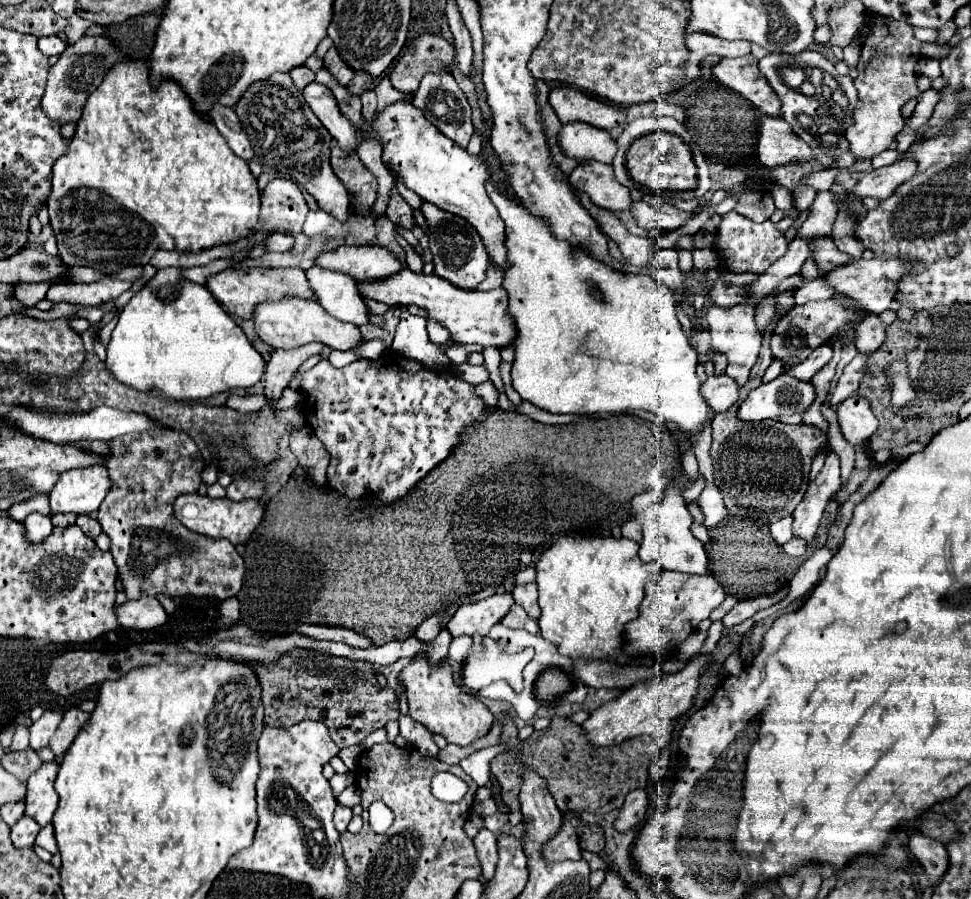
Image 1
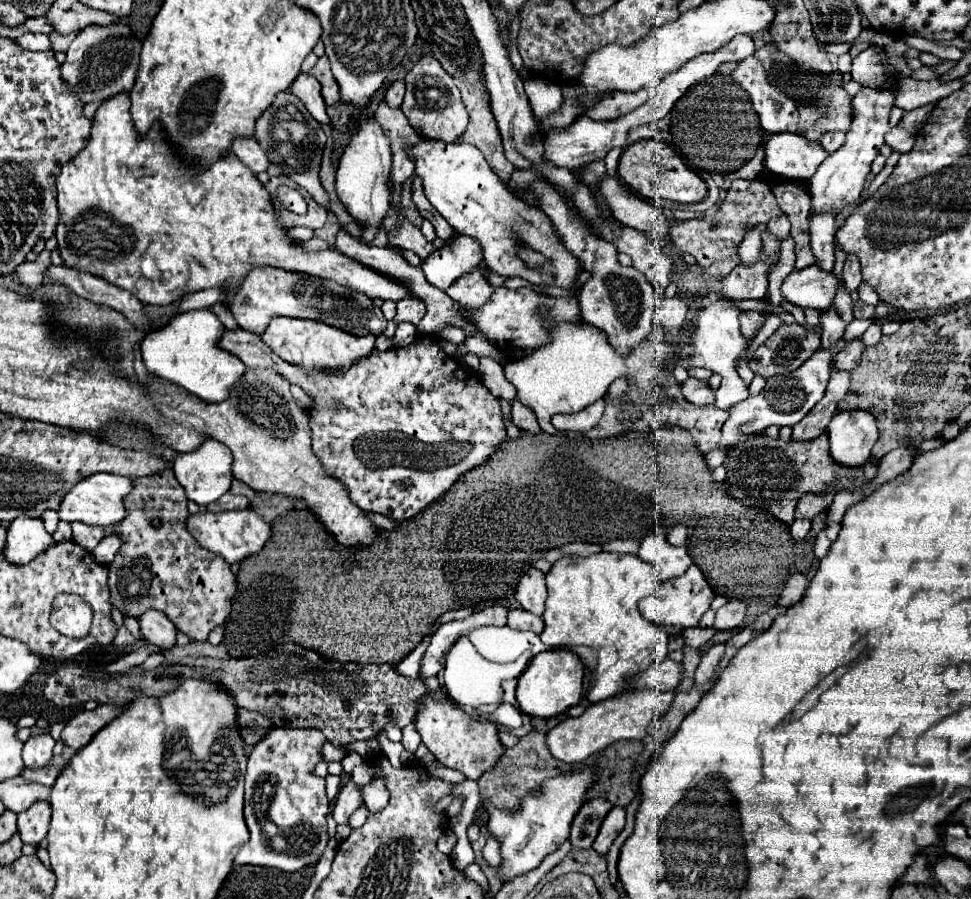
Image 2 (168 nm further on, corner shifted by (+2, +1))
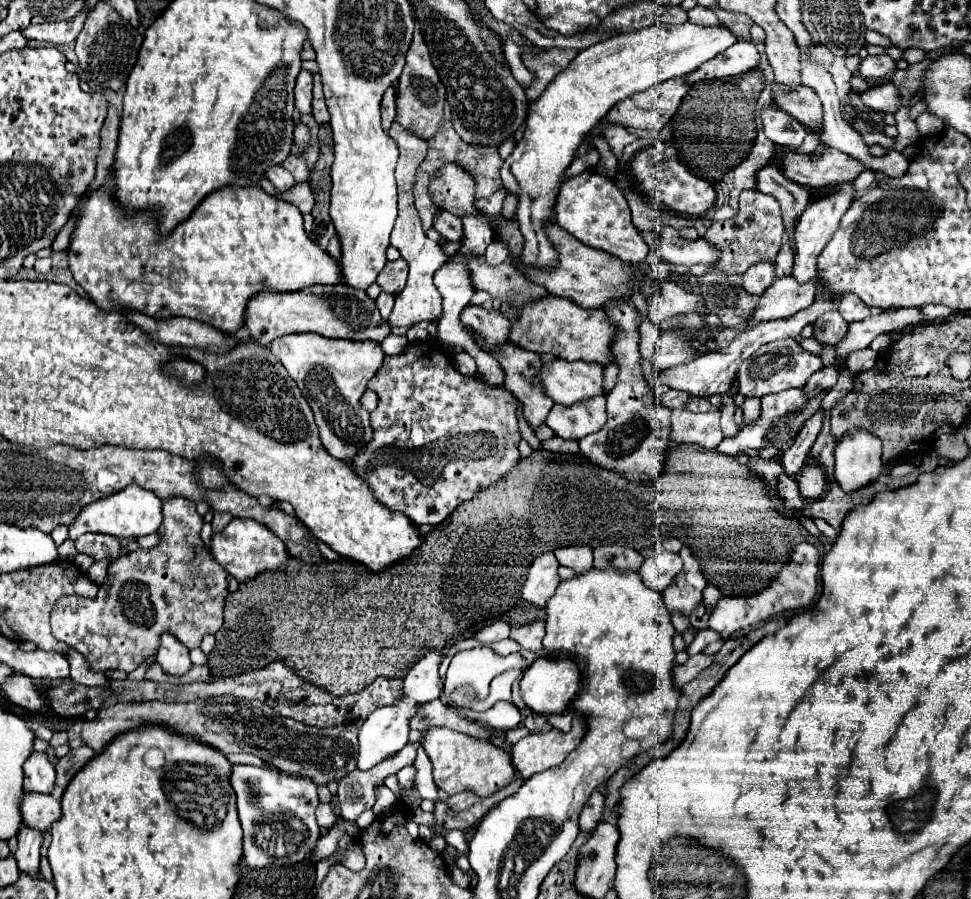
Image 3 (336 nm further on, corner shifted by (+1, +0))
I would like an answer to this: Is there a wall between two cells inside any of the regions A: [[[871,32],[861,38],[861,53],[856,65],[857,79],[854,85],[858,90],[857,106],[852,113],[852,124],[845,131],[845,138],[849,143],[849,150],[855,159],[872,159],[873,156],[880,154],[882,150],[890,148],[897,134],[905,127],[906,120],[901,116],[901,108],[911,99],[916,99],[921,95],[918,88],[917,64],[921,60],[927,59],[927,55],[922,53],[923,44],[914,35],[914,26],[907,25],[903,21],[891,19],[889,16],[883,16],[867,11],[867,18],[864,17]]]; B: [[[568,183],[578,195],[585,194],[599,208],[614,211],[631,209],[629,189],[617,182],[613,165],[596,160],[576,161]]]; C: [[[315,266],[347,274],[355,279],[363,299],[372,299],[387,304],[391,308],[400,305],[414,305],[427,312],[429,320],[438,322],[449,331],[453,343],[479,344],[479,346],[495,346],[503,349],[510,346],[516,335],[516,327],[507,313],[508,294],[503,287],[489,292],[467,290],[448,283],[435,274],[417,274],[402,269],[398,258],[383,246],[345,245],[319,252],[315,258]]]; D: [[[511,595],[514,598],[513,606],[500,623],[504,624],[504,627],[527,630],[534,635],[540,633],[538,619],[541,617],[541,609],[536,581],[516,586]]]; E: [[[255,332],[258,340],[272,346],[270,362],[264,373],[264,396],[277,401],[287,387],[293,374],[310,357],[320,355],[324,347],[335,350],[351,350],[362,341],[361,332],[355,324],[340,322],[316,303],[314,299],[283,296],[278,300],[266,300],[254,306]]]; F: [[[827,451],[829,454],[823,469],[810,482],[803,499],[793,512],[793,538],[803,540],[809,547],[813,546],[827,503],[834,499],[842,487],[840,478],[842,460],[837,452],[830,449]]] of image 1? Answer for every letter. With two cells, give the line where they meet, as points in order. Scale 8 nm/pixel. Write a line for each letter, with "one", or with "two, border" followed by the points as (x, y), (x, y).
A: one
B: one
C: two, border (401, 269), (383, 279), (356, 281)
D: two, border (514, 603), (517, 603), (531, 617), (537, 619)
E: two, border (324, 346), (320, 342), (307, 342), (289, 350), (282, 347), (273, 350)
F: one

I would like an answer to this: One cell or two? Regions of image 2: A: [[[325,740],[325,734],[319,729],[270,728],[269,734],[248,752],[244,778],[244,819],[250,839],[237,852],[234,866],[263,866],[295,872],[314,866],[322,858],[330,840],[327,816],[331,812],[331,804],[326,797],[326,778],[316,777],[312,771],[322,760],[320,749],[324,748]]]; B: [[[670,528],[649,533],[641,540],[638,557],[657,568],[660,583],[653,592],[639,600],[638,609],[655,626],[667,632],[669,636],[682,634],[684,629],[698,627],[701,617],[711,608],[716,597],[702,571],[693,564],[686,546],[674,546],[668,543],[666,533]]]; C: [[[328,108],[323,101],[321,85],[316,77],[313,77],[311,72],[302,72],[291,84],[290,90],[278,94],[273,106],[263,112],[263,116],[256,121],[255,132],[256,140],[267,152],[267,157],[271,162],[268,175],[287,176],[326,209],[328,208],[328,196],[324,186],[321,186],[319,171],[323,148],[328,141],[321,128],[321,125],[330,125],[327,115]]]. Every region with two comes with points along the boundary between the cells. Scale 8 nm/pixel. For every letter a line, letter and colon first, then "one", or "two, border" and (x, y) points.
A: one
B: two, border (692, 564), (678, 576), (660, 582)
C: two, border (289, 91), (298, 98), (304, 108), (321, 124)

